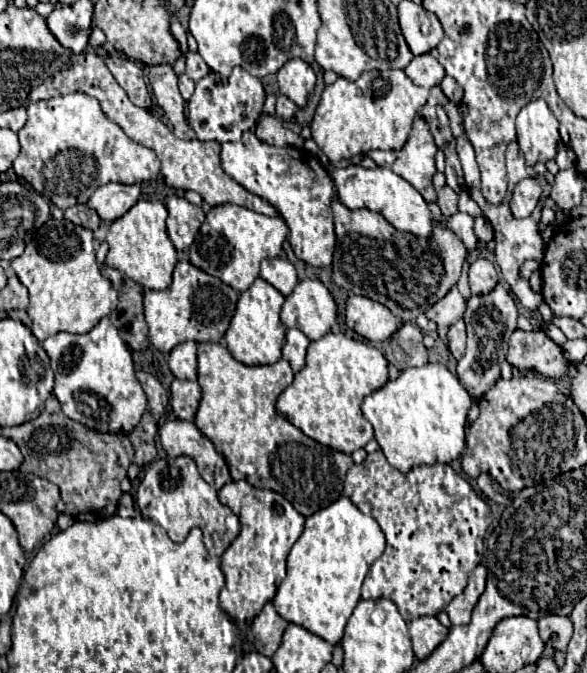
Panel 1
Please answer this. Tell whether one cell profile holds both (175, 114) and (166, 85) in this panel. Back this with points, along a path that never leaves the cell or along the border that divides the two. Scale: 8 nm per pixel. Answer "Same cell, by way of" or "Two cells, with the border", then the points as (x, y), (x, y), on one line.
Same cell, by way of (171, 108)

